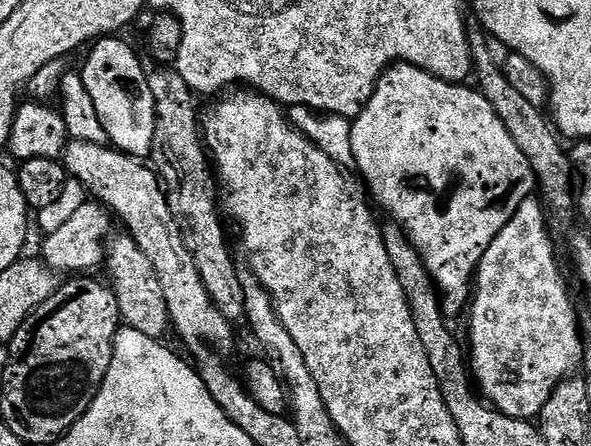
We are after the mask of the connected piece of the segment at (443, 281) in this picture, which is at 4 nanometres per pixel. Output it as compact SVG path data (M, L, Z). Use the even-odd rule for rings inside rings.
M391 65L378 80L360 115L352 121L352 155L356 169L362 172L361 180L369 196L378 200L383 211L390 213L386 215L402 226L422 256L440 294L442 311L450 319L467 308L484 251L504 231L520 203L527 201L536 189L534 172L528 159L524 159L524 151L516 147L508 127L492 111L492 103L477 88L468 86L445 81L415 65Z

